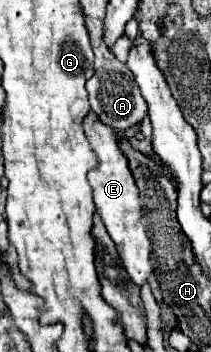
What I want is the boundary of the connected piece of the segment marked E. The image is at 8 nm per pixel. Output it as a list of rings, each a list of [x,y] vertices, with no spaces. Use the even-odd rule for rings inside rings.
[[[89,113],[83,121],[83,129],[91,143],[91,149],[99,157],[99,167],[93,169],[87,177],[89,185],[93,187],[95,207],[101,215],[101,221],[103,221],[107,233],[115,241],[115,247],[119,251],[119,257],[121,257],[131,281],[135,285],[143,285],[147,281],[147,277],[153,273],[153,267],[149,263],[149,237],[141,225],[141,203],[139,203],[139,191],[137,191],[135,179],[129,171],[125,155],[121,153],[121,149],[117,145],[117,137],[111,127],[103,125],[97,119],[97,115]]]

